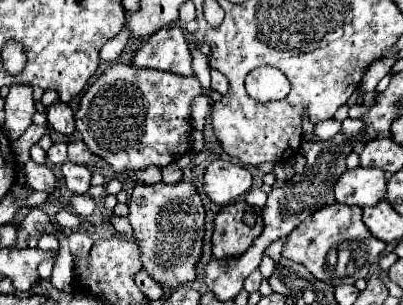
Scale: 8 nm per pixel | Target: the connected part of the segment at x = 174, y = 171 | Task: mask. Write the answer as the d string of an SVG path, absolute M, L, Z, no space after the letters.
M171 163L171 165L163 167L161 175L163 175L163 183L177 183L181 179L181 171L179 171L177 163Z

